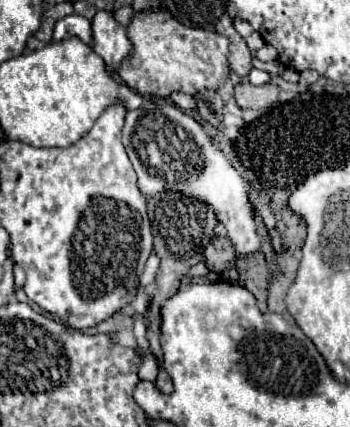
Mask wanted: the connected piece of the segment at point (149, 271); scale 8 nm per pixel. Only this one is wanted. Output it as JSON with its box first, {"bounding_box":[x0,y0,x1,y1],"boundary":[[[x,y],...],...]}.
{"bounding_box":[141,251,159,287],"boundary":[[[151,251],[149,259],[147,259],[147,265],[145,265],[145,271],[141,275],[141,287],[147,287],[155,279],[157,269],[159,269],[159,257],[157,257],[155,251]]]}

